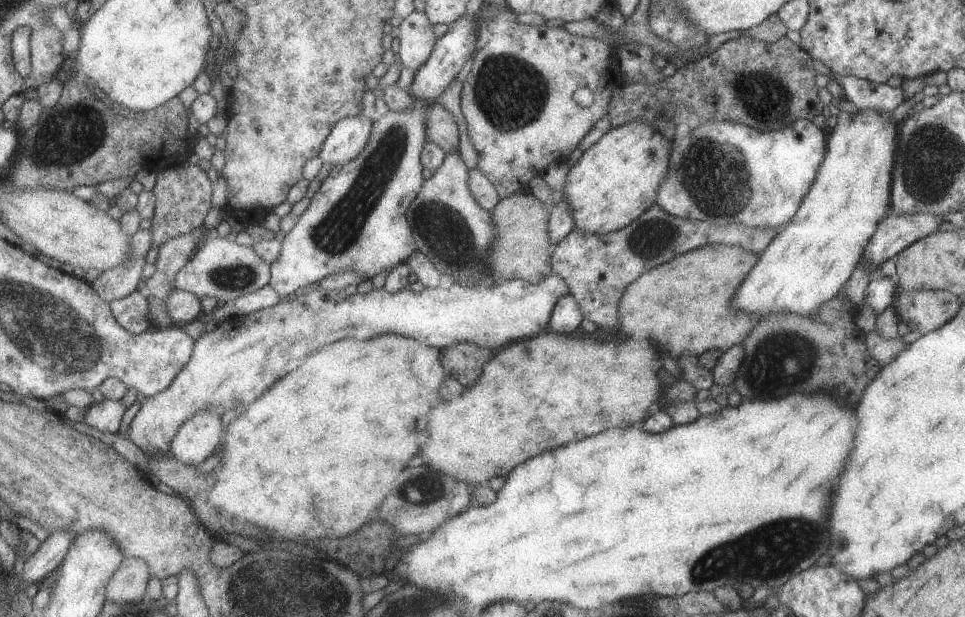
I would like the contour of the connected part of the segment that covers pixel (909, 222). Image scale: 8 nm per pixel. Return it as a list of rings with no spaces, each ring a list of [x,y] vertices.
[[[930,213],[887,215],[865,245],[863,260],[880,266],[906,246],[937,231],[941,222],[943,215]]]

